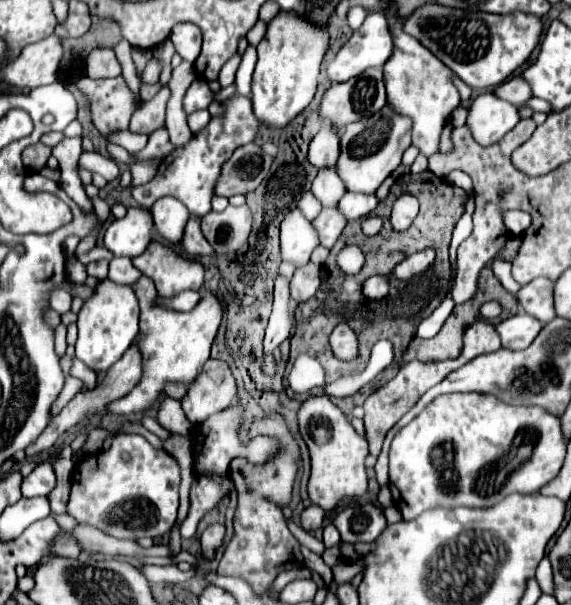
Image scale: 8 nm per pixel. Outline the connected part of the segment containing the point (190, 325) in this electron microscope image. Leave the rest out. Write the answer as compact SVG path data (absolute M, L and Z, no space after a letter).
M141 277L139 283L133 285L133 291L137 293L139 305L141 305L141 355L143 355L143 379L141 383L123 397L123 413L143 413L151 403L163 393L163 387L167 381L181 381L189 385L201 371L203 363L209 359L209 351L213 345L213 339L217 335L217 329L223 319L223 305L213 293L205 293L201 301L185 313L179 311L167 311L163 307L155 305L155 285L149 277Z

